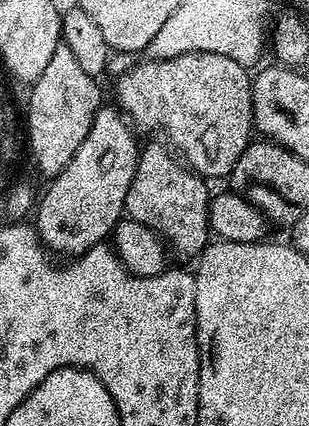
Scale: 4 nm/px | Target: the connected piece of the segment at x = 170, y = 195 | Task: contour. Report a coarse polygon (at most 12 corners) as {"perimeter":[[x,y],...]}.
{"perimeter":[[140,149],[124,212],[178,256],[210,244],[209,182]]}

